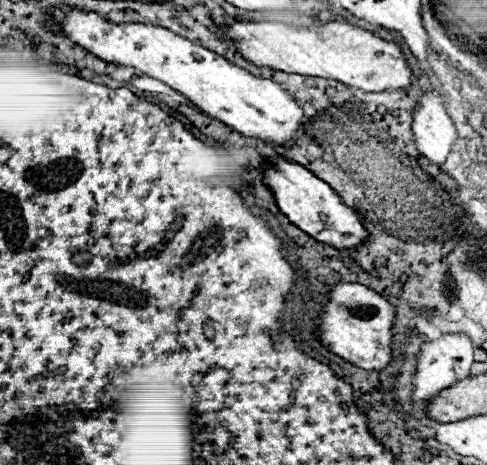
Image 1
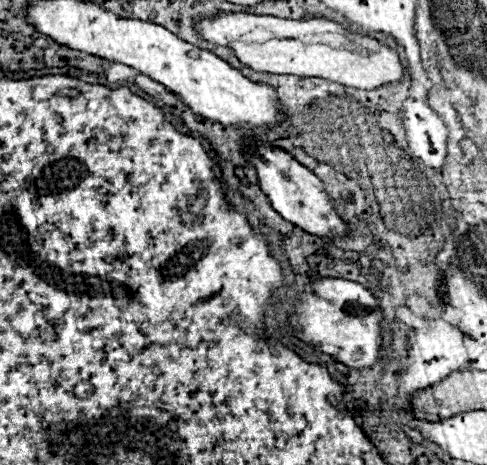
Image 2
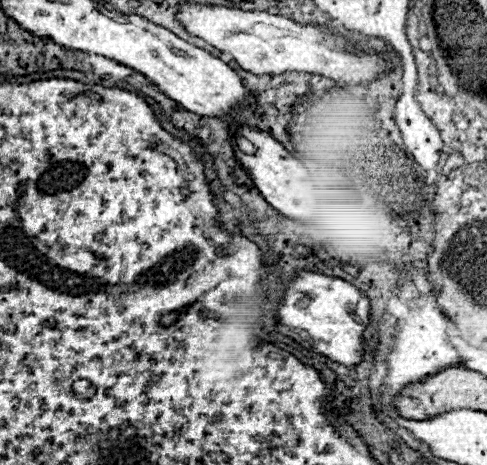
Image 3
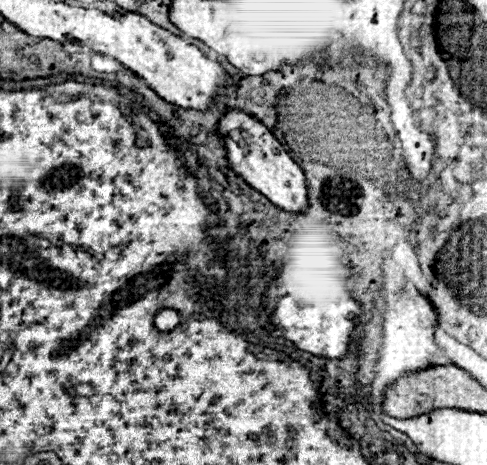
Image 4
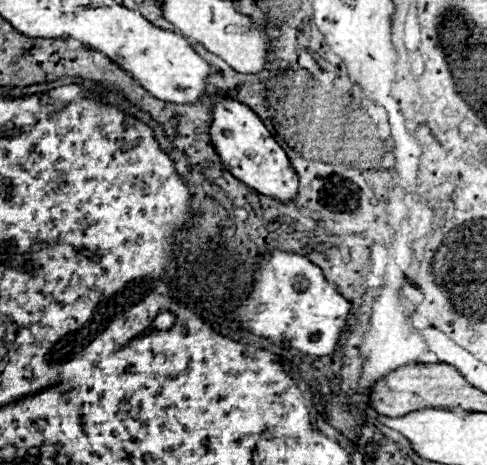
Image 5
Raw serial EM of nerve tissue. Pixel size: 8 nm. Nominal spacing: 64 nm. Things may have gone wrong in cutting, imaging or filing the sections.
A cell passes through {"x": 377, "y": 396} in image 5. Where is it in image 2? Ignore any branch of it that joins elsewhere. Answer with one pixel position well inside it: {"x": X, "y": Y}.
{"x": 469, "y": 391}

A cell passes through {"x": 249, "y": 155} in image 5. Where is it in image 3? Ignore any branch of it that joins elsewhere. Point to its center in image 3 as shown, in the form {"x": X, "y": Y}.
{"x": 284, "y": 182}

